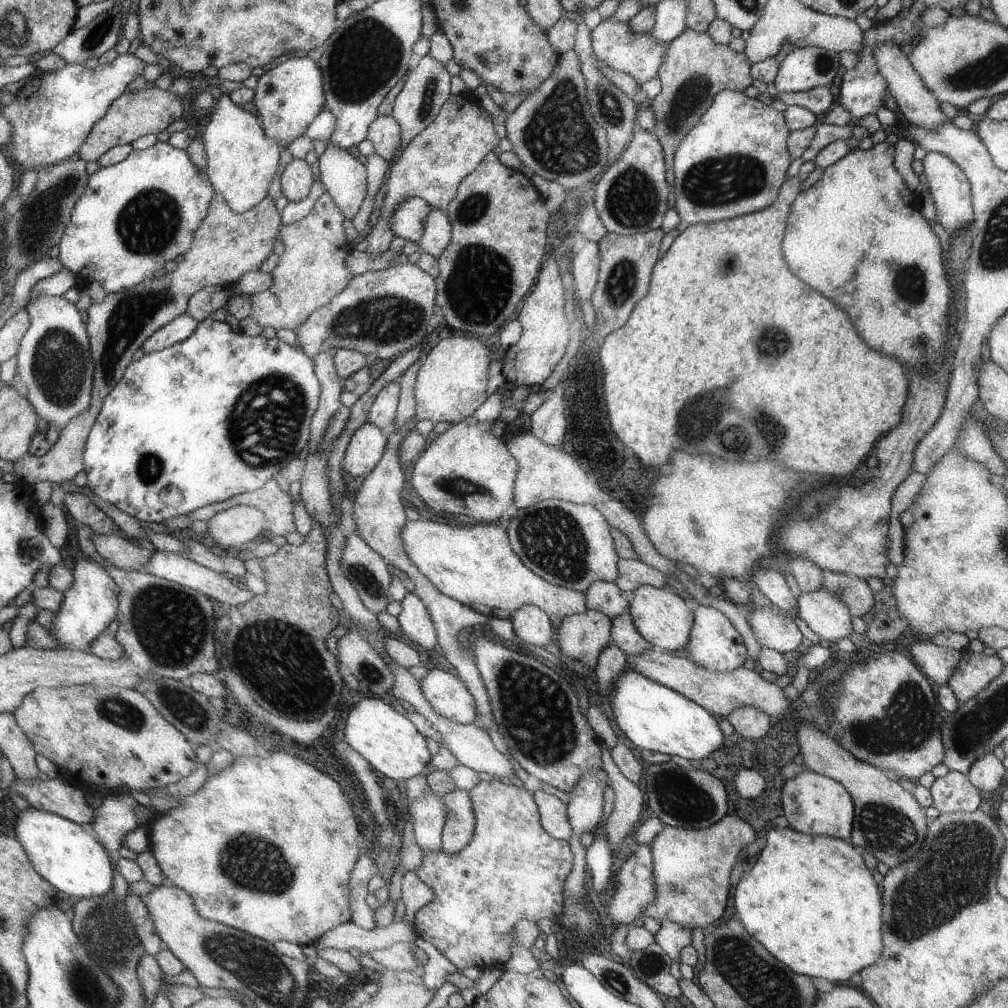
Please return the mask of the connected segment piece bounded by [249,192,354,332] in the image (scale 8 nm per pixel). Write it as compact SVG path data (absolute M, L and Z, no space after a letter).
M324 192L308 216L282 226L282 244L286 247L279 257L278 266L270 272L273 286L262 293L250 296L249 317L263 329L270 326L277 332L281 329L296 331L314 310L328 305L354 278L346 256L353 252L344 230L345 217L334 204L332 196Z

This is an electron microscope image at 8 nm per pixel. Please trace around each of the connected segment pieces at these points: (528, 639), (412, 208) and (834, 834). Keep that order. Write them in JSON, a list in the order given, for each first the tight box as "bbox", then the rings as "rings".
[{"bbox":[511,606,555,647],"rings":[[[522,606],[511,621],[515,636],[525,644],[547,647],[554,642],[555,628],[549,615],[538,606]]]},{"bbox":[390,198,433,242],"rings":[[[408,198],[402,202],[402,206],[394,208],[394,216],[390,218],[390,226],[394,234],[404,240],[420,242],[420,236],[425,236],[425,222],[433,207],[427,200],[420,198]]]},{"bbox":[781,769,857,841],"rings":[[[805,769],[793,778],[784,781],[781,786],[784,817],[789,827],[797,832],[831,838],[842,838],[846,841],[852,837],[853,826],[857,816],[854,816],[854,802],[848,790],[840,782]]]}]

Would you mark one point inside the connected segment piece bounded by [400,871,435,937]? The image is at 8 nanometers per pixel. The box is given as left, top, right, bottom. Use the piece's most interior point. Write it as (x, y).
(415, 893)

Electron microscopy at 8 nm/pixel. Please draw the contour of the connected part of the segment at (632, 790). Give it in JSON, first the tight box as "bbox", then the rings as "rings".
{"bbox":[602,746,644,846],"rings":[[[605,746],[602,748],[602,757],[606,757],[603,768],[608,776],[609,786],[616,794],[615,808],[610,818],[604,823],[603,833],[606,840],[614,846],[632,835],[632,830],[642,814],[644,794],[638,785],[624,777],[611,758],[611,750]]]}

